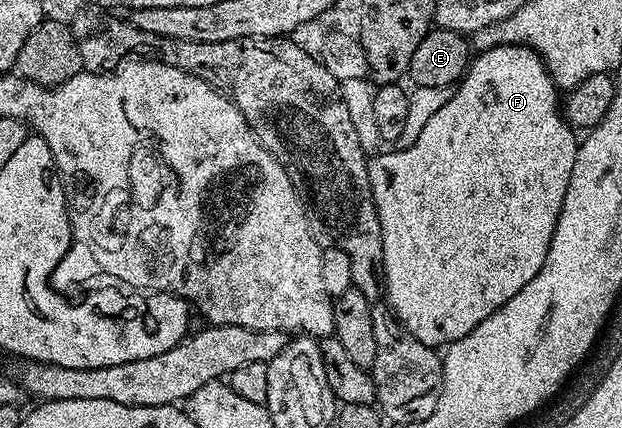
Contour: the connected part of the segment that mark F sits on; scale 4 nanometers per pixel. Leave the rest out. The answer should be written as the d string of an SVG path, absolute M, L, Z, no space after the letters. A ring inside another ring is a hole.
M494 46L488 50L478 51L470 59L466 74L452 89L451 98L445 100L445 105L425 123L425 128L421 128L421 132L408 141L405 149L388 150L388 154L376 153L367 164L369 188L373 192L377 216L381 220L383 245L381 282L387 285L387 302L391 305L392 312L399 317L400 324L404 326L402 329L417 340L421 340L421 344L446 348L452 342L469 336L469 332L473 332L477 324L481 324L483 320L493 316L497 308L513 300L513 296L517 296L517 292L521 292L521 288L525 288L525 284L529 284L529 280L533 280L533 276L541 272L541 264L545 264L545 256L553 240L557 216L561 216L565 188L569 188L573 160L579 151L577 134L564 118L560 91L542 58L528 46Z

